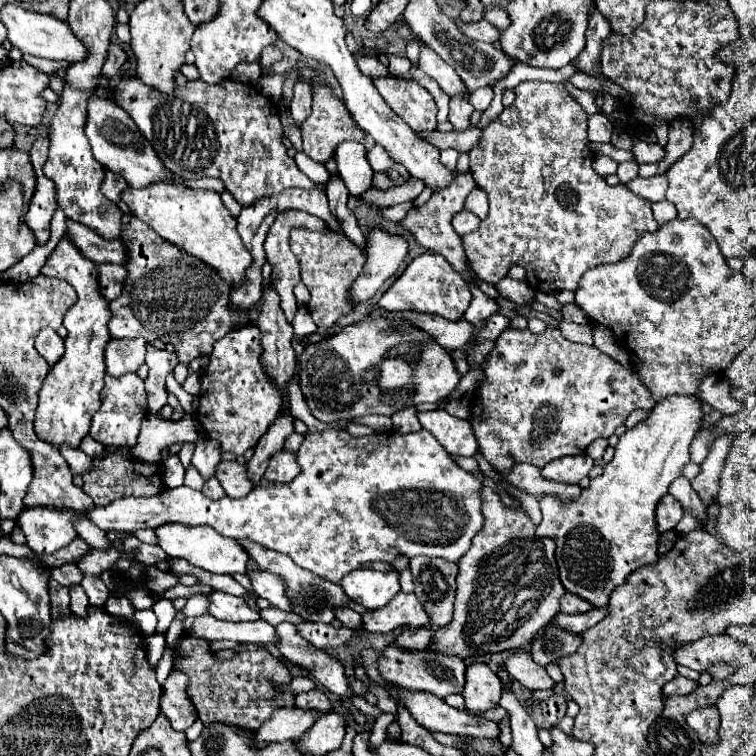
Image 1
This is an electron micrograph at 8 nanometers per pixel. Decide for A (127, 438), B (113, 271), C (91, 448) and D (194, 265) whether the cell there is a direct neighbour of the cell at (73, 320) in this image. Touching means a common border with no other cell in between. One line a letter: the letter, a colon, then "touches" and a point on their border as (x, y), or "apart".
A: touches (99, 405)
B: touches (100, 284)
C: touches (82, 438)
D: touches (109, 319)

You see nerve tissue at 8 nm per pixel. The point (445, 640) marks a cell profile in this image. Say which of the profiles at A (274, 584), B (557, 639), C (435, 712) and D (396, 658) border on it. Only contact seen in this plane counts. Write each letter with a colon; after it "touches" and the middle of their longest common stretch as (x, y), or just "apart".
A: apart
B: touches (536, 633)
C: apart
D: touches (446, 653)

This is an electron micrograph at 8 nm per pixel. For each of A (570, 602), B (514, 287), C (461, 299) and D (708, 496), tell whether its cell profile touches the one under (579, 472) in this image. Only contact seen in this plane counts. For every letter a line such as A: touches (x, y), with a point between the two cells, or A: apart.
A: apart
B: apart
C: apart
D: apart

